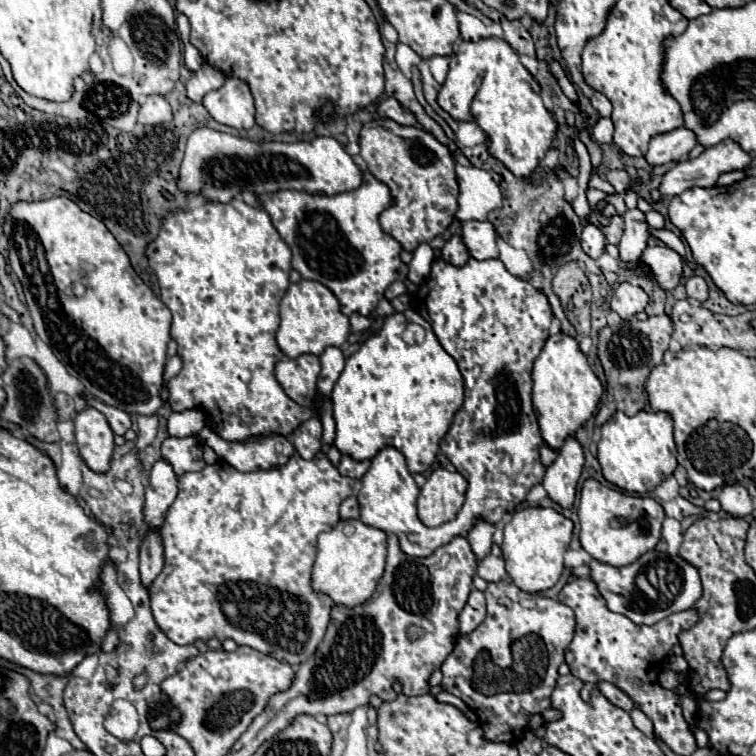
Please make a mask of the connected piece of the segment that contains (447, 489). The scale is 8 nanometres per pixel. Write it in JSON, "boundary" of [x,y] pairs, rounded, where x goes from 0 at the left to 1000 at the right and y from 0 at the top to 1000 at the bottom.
{"boundary":[[[578,619],[557,646],[552,675],[562,696],[583,696],[602,685],[615,661],[618,635],[607,624]]]}

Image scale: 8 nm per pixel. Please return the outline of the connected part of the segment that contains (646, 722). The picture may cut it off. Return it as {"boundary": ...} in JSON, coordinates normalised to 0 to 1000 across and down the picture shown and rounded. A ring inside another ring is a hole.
{"boundary":[[[840,935],[835,942],[833,947],[836,950],[837,958],[844,963],[851,971],[856,975],[865,978],[865,963],[861,952],[845,939],[844,935]]]}

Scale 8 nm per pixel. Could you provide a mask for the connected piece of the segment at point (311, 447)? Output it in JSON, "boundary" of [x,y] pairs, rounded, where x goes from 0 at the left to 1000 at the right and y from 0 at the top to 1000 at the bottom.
{"boundary":[[[411,553],[406,558],[401,558],[398,563],[393,563],[393,569],[388,569],[385,574],[385,585],[393,595],[393,601],[398,601],[403,608],[414,606],[422,593],[425,593],[425,558],[419,553]]]}

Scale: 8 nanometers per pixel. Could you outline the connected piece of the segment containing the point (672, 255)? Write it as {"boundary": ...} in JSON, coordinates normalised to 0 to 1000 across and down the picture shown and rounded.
{"boundary":[[[856,325],[848,344],[858,349],[869,376],[877,384],[890,384],[903,362],[903,341],[882,325]]]}

